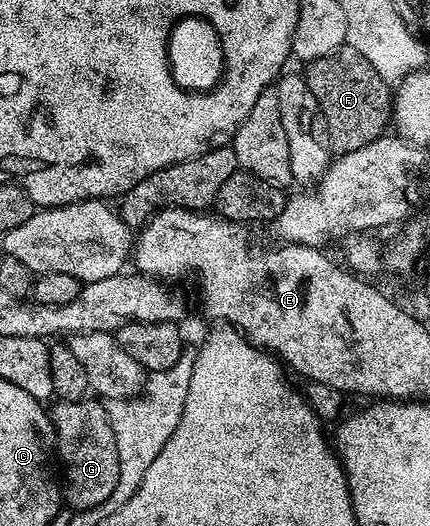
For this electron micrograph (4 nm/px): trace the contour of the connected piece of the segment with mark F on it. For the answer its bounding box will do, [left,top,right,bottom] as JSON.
[303,47,391,154]

